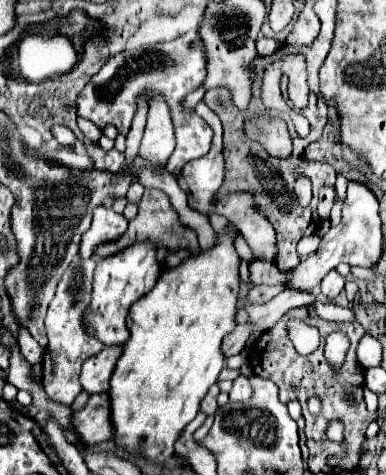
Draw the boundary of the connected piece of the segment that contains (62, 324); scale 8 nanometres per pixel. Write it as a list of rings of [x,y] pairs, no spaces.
[[[96,257],[92,259],[76,259],[72,265],[66,269],[64,277],[58,283],[56,295],[48,307],[46,315],[46,333],[48,333],[48,347],[42,359],[42,385],[50,401],[58,401],[60,405],[70,405],[74,397],[82,391],[78,375],[82,363],[100,353],[104,347],[98,339],[88,335],[84,331],[82,315],[90,303],[90,293],[92,293],[92,273],[96,267]]]

